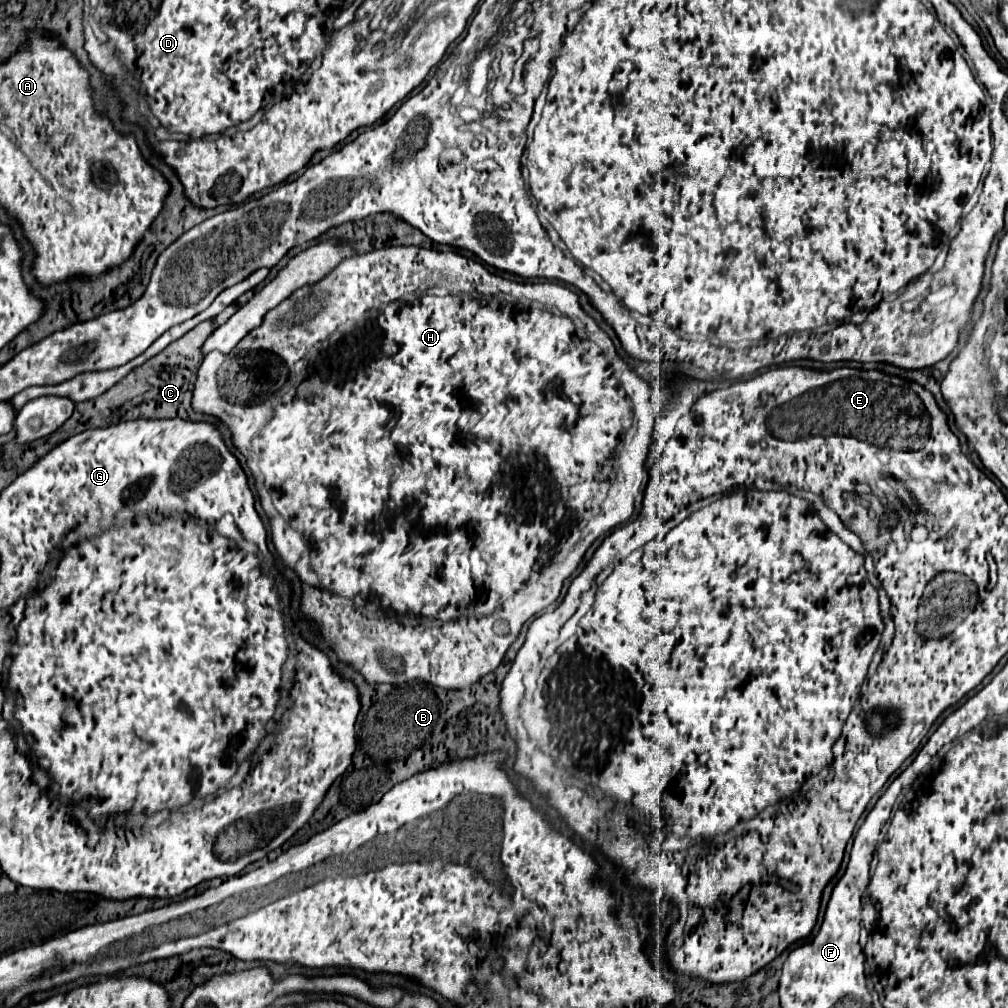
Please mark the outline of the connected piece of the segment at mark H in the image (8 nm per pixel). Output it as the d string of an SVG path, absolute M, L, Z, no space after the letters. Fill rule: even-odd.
M389 246L389 248L381 248L381 250L373 250L373 252L369 252L369 254L359 254L359 256L357 256L357 258L349 258L349 260L345 260L345 262L341 262L341 264L339 264L339 268L335 268L335 270L333 270L333 272L331 272L331 274L329 274L329 276L325 276L325 280L321 280L321 284L315 284L315 286L313 286L313 288L301 288L301 290L297 290L297 292L295 292L295 294L293 294L293 296L289 296L289 300L285 300L285 304L281 304L281 306L277 306L277 310L273 310L273 312L269 312L269 316L265 316L265 324L261 324L261 328L255 328L255 330L253 330L253 332L249 332L249 336L245 336L245 338L243 338L243 340L241 340L241 342L239 342L239 344L237 344L237 346L235 346L235 348L233 348L233 350L231 350L231 352L229 352L229 354L227 354L227 356L225 356L225 354L223 354L223 352L209 352L209 354L207 354L207 356L205 356L205 360L203 360L203 364L201 364L201 368L199 368L199 378L197 378L197 384L195 384L195 392L193 392L193 398L195 398L195 396L199 396L199 400L201 400L201 408L203 408L203 414L211 414L211 416L215 416L215 418L219 418L219 420L221 420L221 422L223 422L223 424L227 424L227 426L229 426L229 430L231 430L231 434L233 434L233 444L235 444L235 446L237 446L237 448L239 448L239 450L241 450L241 452L243 452L243 454L247 454L247 452L249 452L249 450L251 450L251 458L249 458L249 456L247 456L247 460L249 460L249 466L251 466L251 470L253 470L253 474L255 474L255 480L257 480L257 490L263 490L263 494L273 494L273 504L275 504L275 508L277 508L277 512L279 512L279 514L281 514L281 516L283 516L283 520L285 520L285 522L287 522L287 524L289 524L289 526L291 526L291 528L293 528L293 530L297 530L297 532L299 532L299 534L301 534L301 540L303 540L303 546L305 546L305 548L303 548L303 546L301 546L301 550L295 550L295 552L293 552L293 550L291 550L291 552L289 552L289 550L287 550L287 546L285 546L285 550L283 550L283 546L281 546L281 542L277 542L277 544L279 544L279 546L277 546L277 548L279 548L279 554L281 554L281 558L283 558L283 562L285 562L285 564L287 564L287 566L291 566L291 568L293 568L293 570L295 570L295 572L297 572L297 574L299 574L299 578L301 578L301 586L303 586L303 602L301 602L301 612L303 612L303 614L305 614L305 616L309 616L309 618L313 618L313 620L315 620L315 622L317 622L317 624L321 624L321 632L323 632L323 636L325 636L325 640L327 640L327 642L329 642L329 644L331 644L331 646L333 646L333 650L335 650L335 654L337 654L337 656L339 656L339 660L343 660L343 662L349 662L349 664L353 664L353 666L355 666L355 668L357 668L357 670L359 670L359 672L361 672L361 674L363 674L363 676L365 676L365 680L367 680L367 682L369 682L369 684L403 684L403 682L409 682L409 680L423 680L423 682L427 682L427 684L433 684L433 686L435 686L435 688L445 688L445 690L451 690L451 688L465 688L465 686L471 686L471 684L475 684L475 682L477 682L477 680L479 680L479 678L481 678L481 676L485 676L485 674L489 674L489 672L491 672L491 670L495 670L495 668L497 668L497 666L499 666L499 664L501 664L501 660L503 660L503 656L505 656L505 652L507 652L507 648L509 648L509 646L511 646L511 644L513 644L513 642L515 642L515 640L517 640L517 636L519 636L519 630L521 630L521 628L523 628L523 624L525 624L525 622L527 622L527 620L529 620L529 618L533 618L533 616L535 616L535 614L537 614L537 612L541 612L541 610L545 610L545 608L547 608L547 606L551 606L551 604L553 604L553 602L555 602L555 600L557 600L557 598L559 598L559 592L561 592L561 586L563 586L563 580L565 580L565 578L569 578L569 576L571 576L571 574L573 574L573 572L575 572L575 570L577 570L577 566L579 566L579 562L581 562L581 558L583 558L583 554L585 554L585 550L579 550L579 548L583 548L583 546L589 546L589 544L591 544L591 542L593 542L593 540L595 540L595 538L597 538L597 536L601 536L601 535L603 535L603 534L605 534L605 533L606 533L606 532L607 532L607 531L610 531L610 530L612 530L612 529L613 529L613 528L615 528L615 527L617 527L617 526L618 526L618 525L620 525L620 524L622 524L622 523L620 523L620 516L611 516L611 517L612 517L612 518L613 518L613 521L614 521L614 524L613 524L613 523L612 523L612 527L611 527L611 526L609 526L609 525L608 525L608 521L610 521L610 519L605 519L605 521L607 521L607 524L604 524L604 522L601 522L601 523L600 523L600 524L599 524L599 525L603 525L603 527L600 527L600 528L603 528L603 531L605 531L605 532L604 532L604 533L600 533L600 531L599 531L599 534L598 534L598 533L597 533L597 534L591 534L591 530L589 530L589 534L587 534L587 532L585 532L585 534L583 534L583 532L581 532L581 540L577 540L577 544L571 544L571 546L569 546L569 542L567 542L567 540L573 540L573 536L577 536L577 534L579 534L579 530L583 530L583 528L585 528L585 524L587 524L587 522L589 522L589 520L593 520L593 521L594 521L594 522L598 522L598 521L604 521L604 520L600 520L600 519L602 519L602 518L603 518L603 517L605 517L605 516L603 516L603 515L598 515L598 514L597 514L597 512L599 512L599 506L601 506L601 502L603 502L603 500L605 500L605 496L607 496L607 490L609 490L609 474L611 474L611 470L613 470L613 464L611 464L611 454L613 454L613 450L615 450L615 446L617 446L617 442L619 442L619 434L621 434L621 432L623 432L623 430L627 430L627 428L629 428L629 426L631 426L631 418L633 418L633 406L631 406L631 400L629 400L629 398L627 398L627 394L625 394L625 390L623 390L623 386L621 386L621 382L619 382L619 374L621 374L621 370L625 370L625 366L623 366L623 360L621 360L621 358L619 358L619 362L617 362L617 366L615 366L615 364L609 364L609 360L605 360L605 356L603 356L603 352L601 352L601 348L599 348L599 346L597 346L597 344L595 344L595 342L593 342L593 332L595 332L595 330L599 330L599 326L597 326L597 324L595 324L595 320L593 320L593 318L591 318L591 316L589 316L589 314L585 314L585 312L583 312L583 310L581 310L581 306L580 306L580 304L579 304L579 297L578 297L578 295L577 295L577 294L576 294L576 293L574 293L574 292L572 292L572 291L571 291L571 290L570 290L570 289L569 289L569 288L568 288L568 287L565 287L565 286L563 286L563 285L561 285L561 284L559 284L559 283L557 283L557 282L548 282L548 281L545 281L545 282L542 282L542 283L541 283L541 284L519 284L519 282L515 282L515 280L505 280L505 278L501 278L501 276L500 276L500 275L498 275L498 274L497 274L497 273L493 273L493 272L490 272L490 271L489 271L489 270L488 270L488 269L487 269L487 267L485 267L485 266L484 266L484 265L483 265L483 264L481 264L481 263L478 263L478 262L476 262L476 261L475 261L475 260L471 260L471 258L465 258L465 256L463 256L463 255L461 255L461 254L460 254L460 253L459 253L459 252L458 252L458 251L456 251L456 250L454 250L454 251L449 251L449 252L441 252L441 251L440 251L440 252L437 252L437 251L436 251L436 250L433 250L433 249L425 249L425 248L420 248L420 247L415 247L415 246L401 246L401 248L397 248L397 246ZM437 288L439 288L439 290L441 290L441 288L443 288L443 296L433 296L433 294L425 294L425 292L433 292L433 290L437 290ZM405 296L413 296L413 300L411 300L411 302L405 302ZM303 358L305 358L305 370L307 370L307 376L305 376L305 378L303 378L303 380L301 380L301 382L299 382L299 384L297 384L297 382L295 382L295 384L293 384L293 386L291 386L291 390L289 390L289 392L287 392L287 394L283 394L283 396L281 396L281 400L279 400L279 408L275 408L275 420L273 420L273 422L269 422L269 420L271 420L271 418L273 418L273 402L275 402L275 398L277 398L277 396L275 396L275 394L277 394L277 392L279 392L279 390L281 390L281 388L283 388L283 384L285 384L285 382L287 382L287 378L289 378L289 372L291 372L291 366L295 366L295 364L297 364L297 362L299 362L299 360L303 360ZM235 370L237 370L237 384L221 384L221 378L219 378L219 376L221 376L221 372L225 372L225 376L227 376L227 374L231 374L231 380L233 380L233 372L235 372ZM545 456L551 456L551 464L553 464L553 472L551 472L551 470L549 470L549 466L551 466L551 464L545 464ZM557 480L561 480L561 490L559 490L559 492L561 492L561 494L559 494L559 500L557 500ZM555 514L557 514L557 516L561 516L561 522L555 522Z

